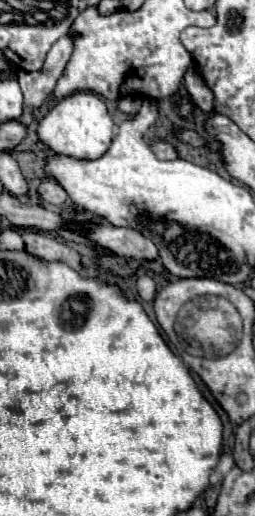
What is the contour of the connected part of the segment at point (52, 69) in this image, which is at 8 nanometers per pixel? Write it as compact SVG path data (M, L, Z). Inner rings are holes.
M76 33L60 37L52 45L52 49L48 51L44 67L40 71L34 71L34 73L16 71L16 77L18 77L18 83L22 87L26 105L36 109L50 97L50 93L56 87L56 81L60 79L66 63L70 61L70 55L74 49L74 39L76 39Z

